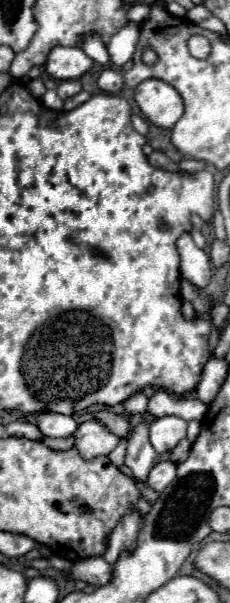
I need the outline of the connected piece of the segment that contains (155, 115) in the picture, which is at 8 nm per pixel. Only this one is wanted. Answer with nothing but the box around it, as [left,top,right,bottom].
[134,79,184,129]

